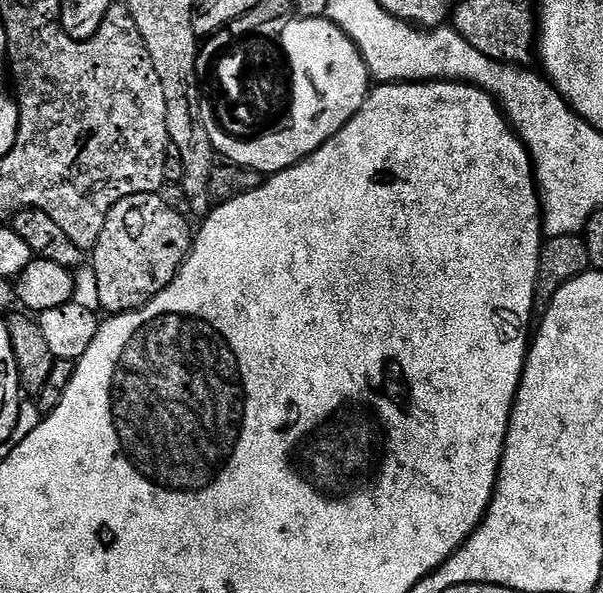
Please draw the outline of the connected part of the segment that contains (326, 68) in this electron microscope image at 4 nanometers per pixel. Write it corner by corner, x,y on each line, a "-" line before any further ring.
326,16
297,17
291,19
291,29
287,29
287,53
291,53
291,61
295,61
295,126
291,133
279,133
279,137
266,137
264,141
255,141
255,145
239,145
235,141
227,141
219,129
215,129
215,121
211,121
211,109
207,105
199,105
201,123
205,123
205,131
209,131
209,139
215,144
216,150
223,153
232,165
243,165
247,169
256,169
260,175
280,173
282,169
293,167
299,161
304,161
313,151
317,151
329,138
337,135
353,115
363,105
369,92
369,74
358,47

